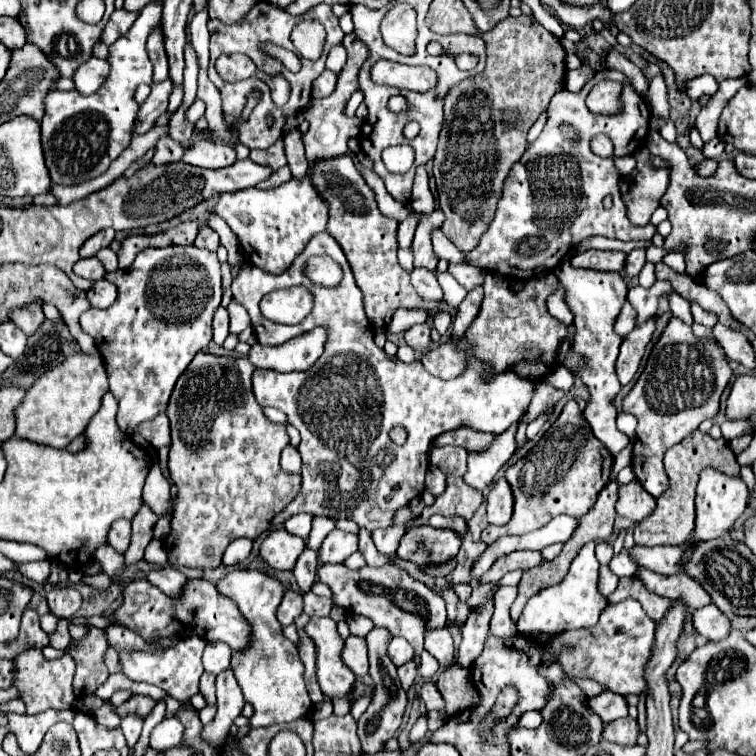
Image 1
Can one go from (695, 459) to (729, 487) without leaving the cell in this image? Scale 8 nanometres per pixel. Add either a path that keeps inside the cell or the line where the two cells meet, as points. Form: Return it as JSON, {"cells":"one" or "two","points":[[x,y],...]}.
{"cells":"two","points":[[690,541],[695,528],[695,491],[701,471],[713,466],[715,469],[727,472],[731,477],[739,475]]}

